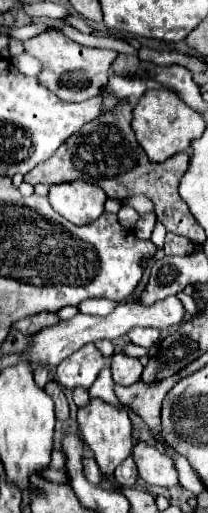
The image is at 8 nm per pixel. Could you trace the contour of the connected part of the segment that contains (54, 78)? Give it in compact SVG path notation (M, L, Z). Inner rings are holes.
M49 30L25 42L25 52L43 62L43 72L39 74L39 82L53 90L65 102L83 102L87 98L99 96L109 80L109 68L117 58L115 50L101 48L85 48L77 42L65 38L65 34L57 30Z

